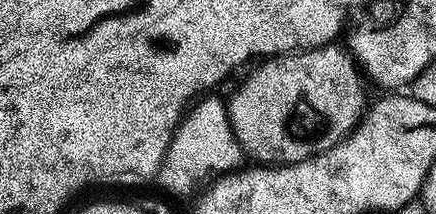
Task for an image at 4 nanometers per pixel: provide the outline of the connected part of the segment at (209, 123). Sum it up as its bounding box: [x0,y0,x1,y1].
[157,95,244,193]

